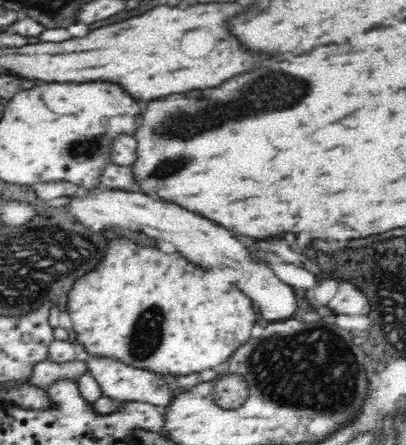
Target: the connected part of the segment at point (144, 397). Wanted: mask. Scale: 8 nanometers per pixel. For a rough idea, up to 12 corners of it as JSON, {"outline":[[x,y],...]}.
{"outline":[[88,358],[102,394],[166,406],[172,394],[154,371]]}

